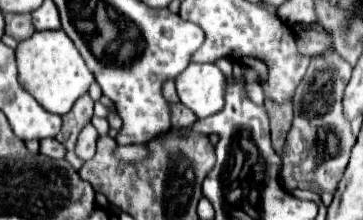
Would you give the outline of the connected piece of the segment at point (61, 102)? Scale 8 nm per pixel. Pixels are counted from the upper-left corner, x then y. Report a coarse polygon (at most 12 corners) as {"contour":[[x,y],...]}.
{"contour":[[62,30],[16,46],[18,80],[66,114],[94,82]]}

